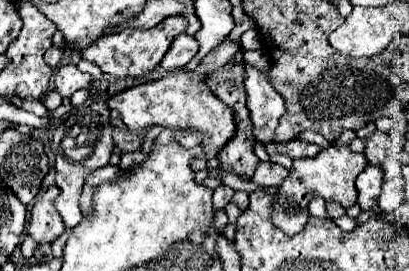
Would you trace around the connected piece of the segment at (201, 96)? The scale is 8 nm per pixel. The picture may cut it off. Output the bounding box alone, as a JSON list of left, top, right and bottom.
[107,70,235,160]

